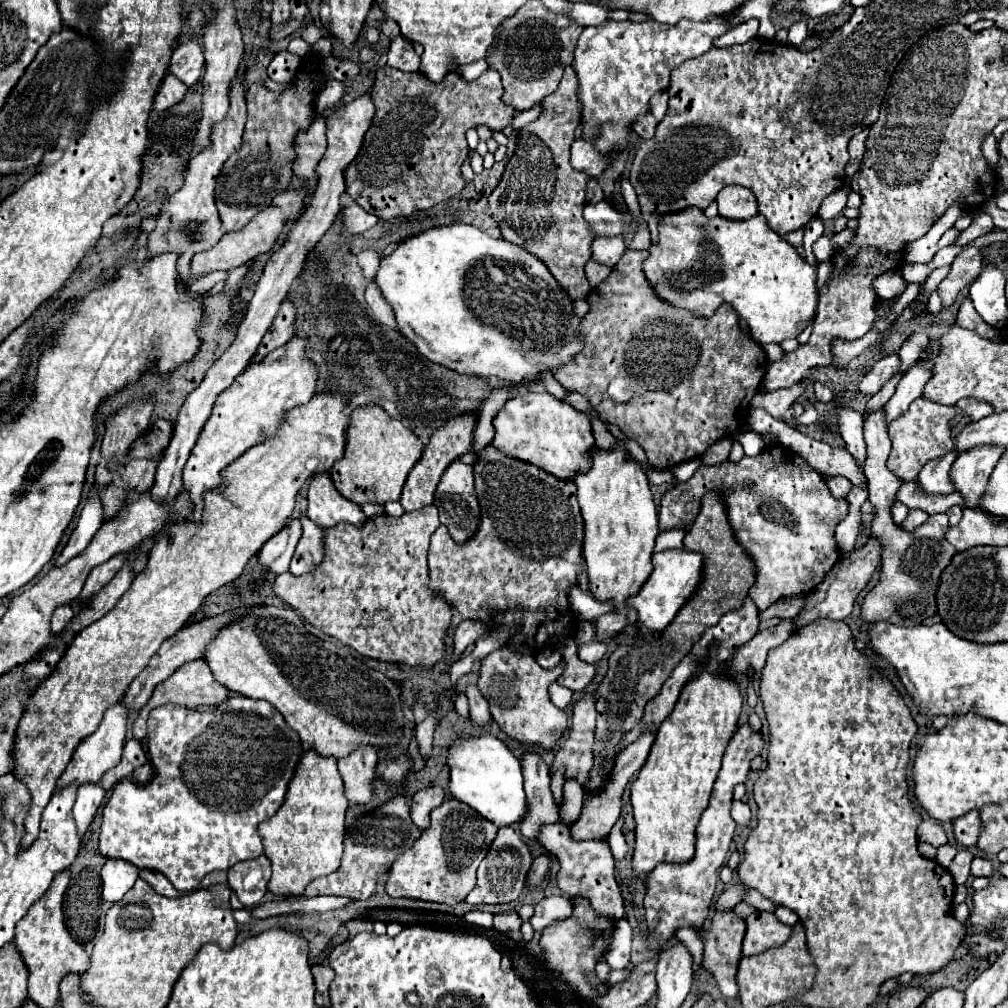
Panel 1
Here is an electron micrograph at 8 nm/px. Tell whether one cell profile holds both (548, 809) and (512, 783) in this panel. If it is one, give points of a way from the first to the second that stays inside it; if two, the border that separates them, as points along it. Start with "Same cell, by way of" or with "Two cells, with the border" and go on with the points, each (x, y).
Two cells, with the border (520, 823), (524, 821), (524, 818), (527, 817), (528, 813), (528, 803), (526, 793), (524, 790), (524, 779), (521, 759)

